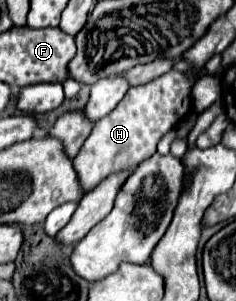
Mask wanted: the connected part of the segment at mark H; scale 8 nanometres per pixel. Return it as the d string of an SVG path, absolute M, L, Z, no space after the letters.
M171 70L153 82L133 86L121 104L115 106L105 118L101 118L91 136L81 146L79 154L73 160L77 168L81 186L89 192L95 184L99 184L105 176L125 170L129 166L137 166L139 162L151 158L155 154L157 142L173 130L191 110L191 86L193 80L177 70Z

